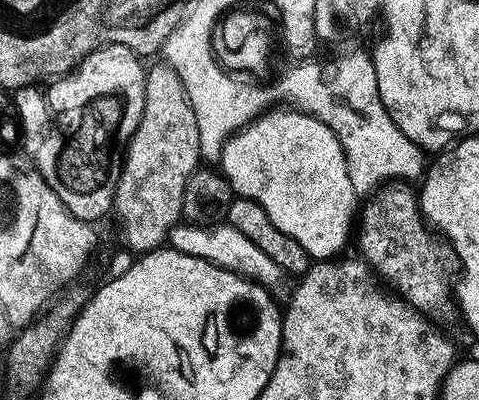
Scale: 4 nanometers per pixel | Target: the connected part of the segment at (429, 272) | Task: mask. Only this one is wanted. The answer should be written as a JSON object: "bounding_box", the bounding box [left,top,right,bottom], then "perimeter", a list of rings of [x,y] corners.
{"bounding_box":[357,183,457,319],"perimeter":[[[388,183],[364,201],[367,202],[364,205],[362,202],[357,217],[358,256],[375,270],[384,286],[390,287],[420,313],[432,319],[454,314],[457,305],[453,300],[453,285],[447,282],[453,250],[424,221],[416,190],[407,183]]]}

